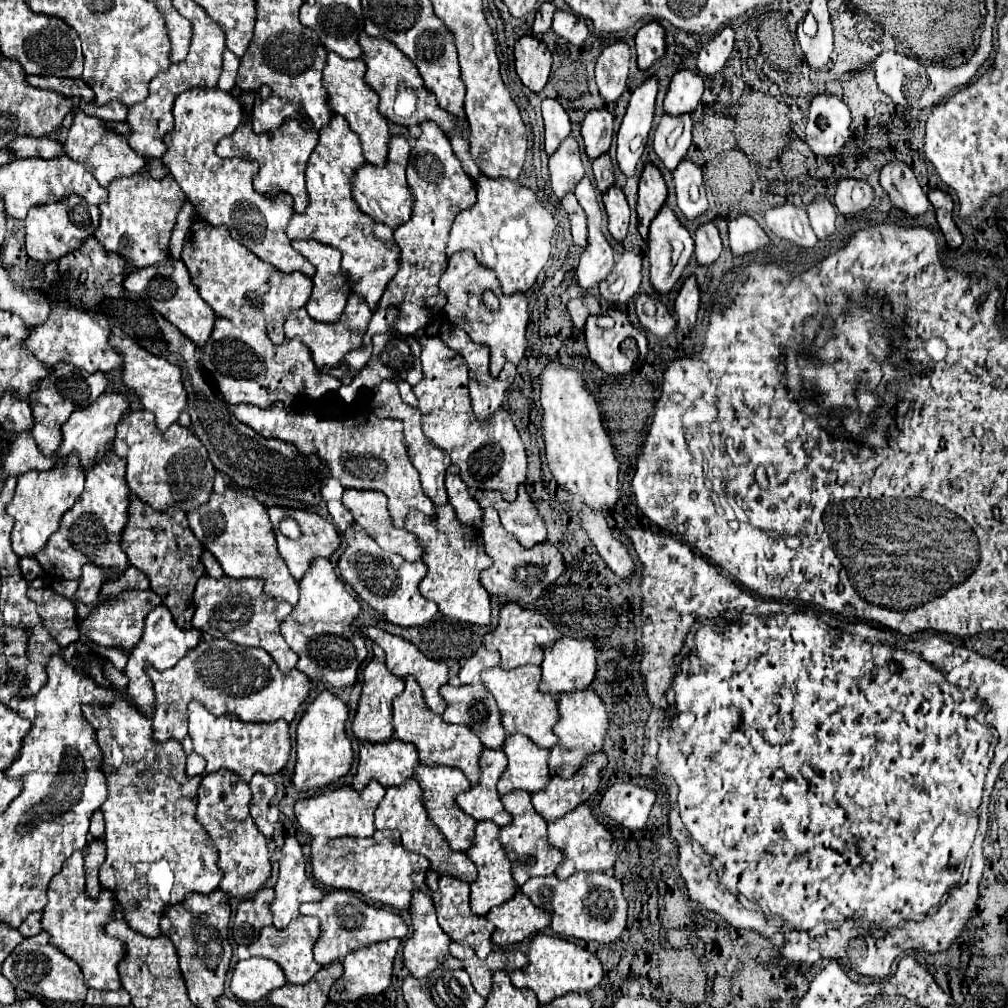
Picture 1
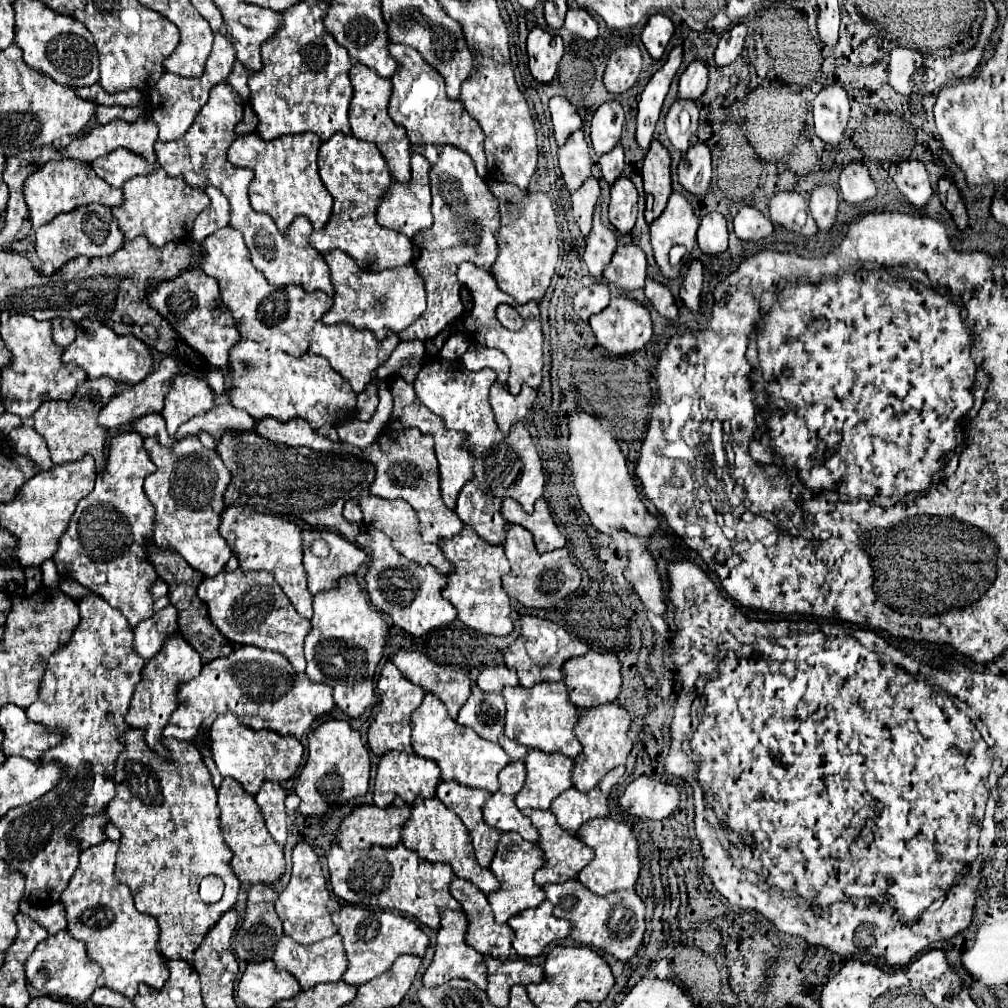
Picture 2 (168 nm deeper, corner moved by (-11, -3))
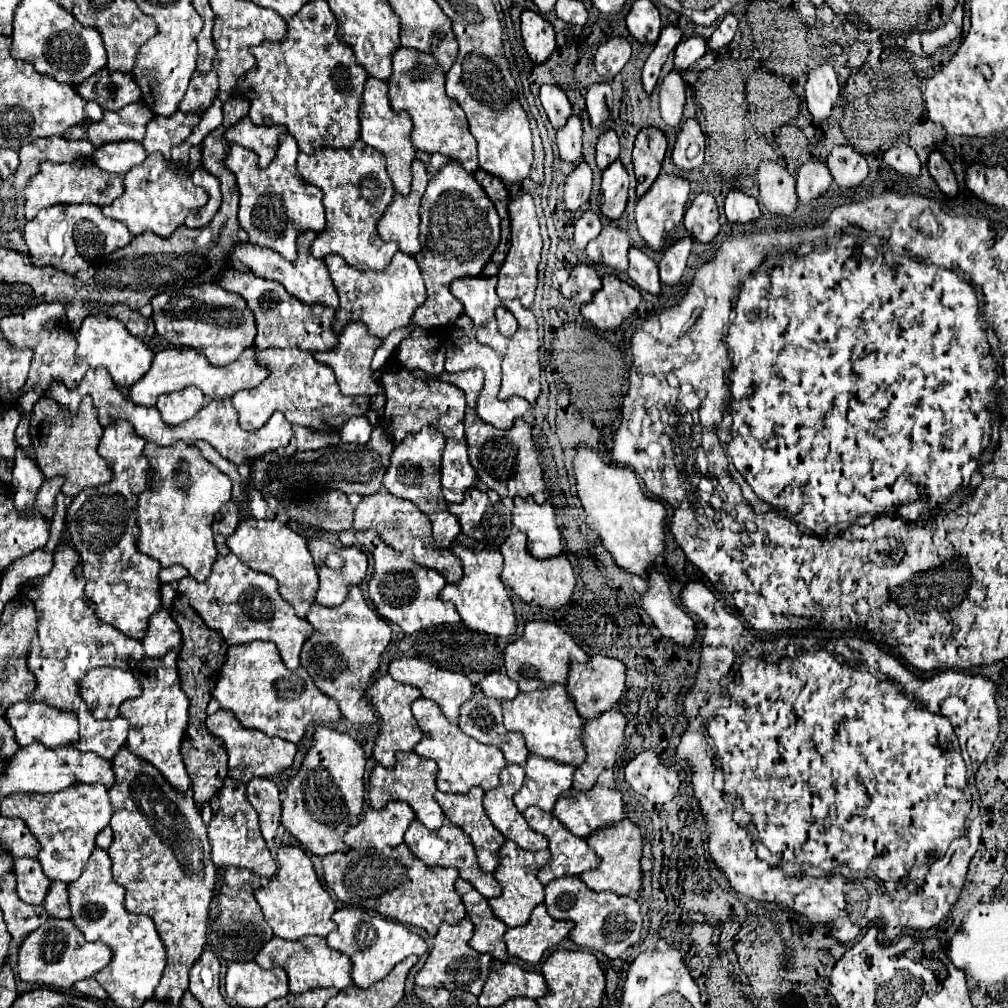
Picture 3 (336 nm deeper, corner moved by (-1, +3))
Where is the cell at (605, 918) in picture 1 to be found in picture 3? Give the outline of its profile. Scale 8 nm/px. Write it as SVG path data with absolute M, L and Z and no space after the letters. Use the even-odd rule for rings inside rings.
M562 877L560 881L548 883L544 903L554 919L574 921L576 927L570 931L570 939L576 945L586 947L590 951L602 951L610 959L620 957L628 947L632 947L640 939L642 913L636 899L610 891L590 891L580 877Z

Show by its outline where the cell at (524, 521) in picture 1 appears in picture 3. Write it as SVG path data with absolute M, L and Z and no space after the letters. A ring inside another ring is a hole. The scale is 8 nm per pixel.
M514 499L512 521L522 533L526 533L532 557L548 559L564 553L562 535L556 525L556 511L550 503L538 505L526 499Z

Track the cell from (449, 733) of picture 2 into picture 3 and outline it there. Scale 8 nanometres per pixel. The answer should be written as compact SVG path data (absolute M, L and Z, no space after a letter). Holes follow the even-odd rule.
M420 697L412 705L412 713L422 729L422 741L416 745L414 753L438 763L438 791L442 793L468 793L472 787L482 787L484 791L494 789L500 783L500 771L508 765L500 749L482 745L472 737L464 735L458 725L450 725L440 707L434 701Z

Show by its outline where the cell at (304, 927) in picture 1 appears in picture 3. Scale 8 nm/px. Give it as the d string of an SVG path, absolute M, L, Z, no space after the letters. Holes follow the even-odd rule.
M272 937L266 947L256 955L256 963L264 969L282 967L290 979L290 993L304 993L316 987L334 987L338 991L354 987L352 963L344 953L334 951L326 945L324 937L302 937L298 941L288 941L282 937Z

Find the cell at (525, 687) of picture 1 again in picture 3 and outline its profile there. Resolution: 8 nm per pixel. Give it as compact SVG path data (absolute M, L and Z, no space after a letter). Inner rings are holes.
M550 685L544 691L518 693L514 701L502 701L504 727L508 731L520 731L526 739L526 747L530 753L540 755L544 759L554 759L558 763L568 763L578 767L586 759L584 743L582 743L582 717L574 707L574 701L568 697L562 685Z

